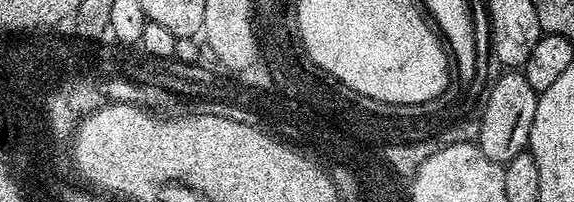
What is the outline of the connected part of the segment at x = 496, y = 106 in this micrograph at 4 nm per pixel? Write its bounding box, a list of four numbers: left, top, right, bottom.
[477,69,539,164]

